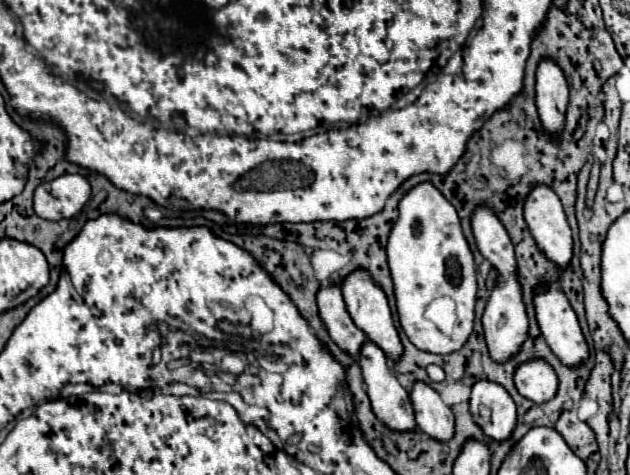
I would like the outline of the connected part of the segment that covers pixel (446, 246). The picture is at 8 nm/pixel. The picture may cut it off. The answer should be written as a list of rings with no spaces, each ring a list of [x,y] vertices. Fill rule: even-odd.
[[[420,182],[414,186],[400,200],[398,212],[398,220],[394,222],[388,236],[386,254],[394,280],[400,326],[418,350],[430,354],[456,352],[472,334],[476,302],[474,258],[462,234],[458,214],[452,202],[446,200],[446,196],[432,182]],[[438,296],[450,296],[456,302],[456,324],[452,336],[444,336],[430,320],[424,318],[424,308]]]

